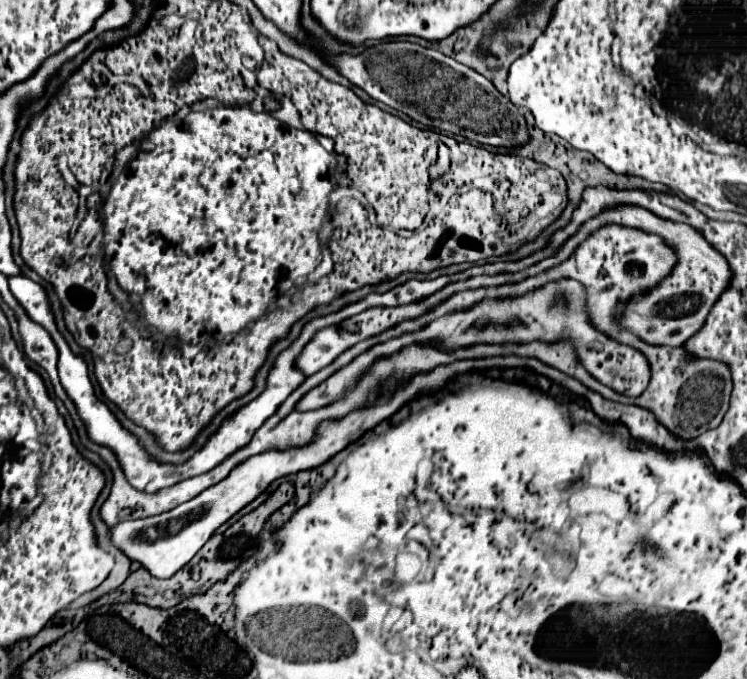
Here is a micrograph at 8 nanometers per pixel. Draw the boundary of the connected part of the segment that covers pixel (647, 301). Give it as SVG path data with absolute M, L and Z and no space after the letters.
M617 206L613 210L605 210L599 216L595 216L597 226L605 224L621 224L629 226L633 230L645 230L647 234L657 234L673 246L673 252L677 254L677 270L669 278L665 278L665 290L657 286L657 290L649 290L645 294L629 298L629 302L621 304L625 310L621 310L621 318L615 318L617 324L635 336L639 336L647 344L655 346L679 346L689 336L693 336L705 322L711 306L719 298L725 286L731 282L731 270L727 266L727 260L721 258L717 250L713 250L707 240L691 226L661 220L649 210L637 208L637 206Z

